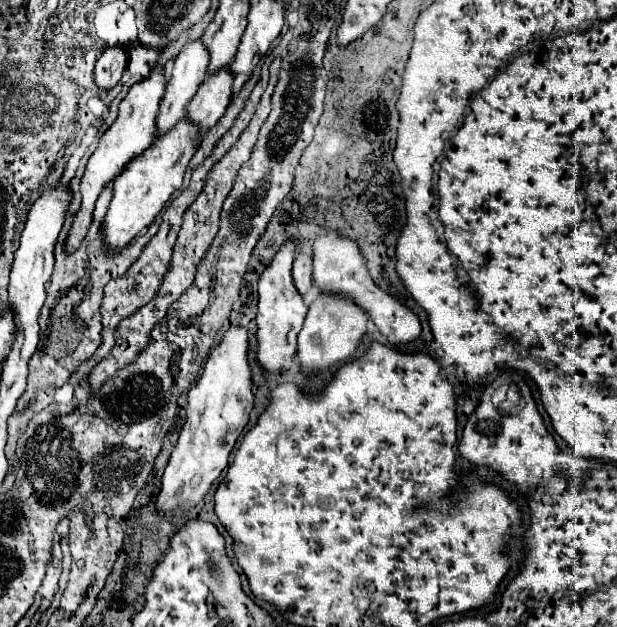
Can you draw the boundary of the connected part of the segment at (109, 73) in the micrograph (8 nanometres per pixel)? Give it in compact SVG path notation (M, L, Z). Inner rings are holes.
M112 46L102 52L102 56L98 58L96 68L94 68L94 78L100 88L110 90L120 82L122 72L128 62L128 54L130 54L130 50L122 48L122 46Z

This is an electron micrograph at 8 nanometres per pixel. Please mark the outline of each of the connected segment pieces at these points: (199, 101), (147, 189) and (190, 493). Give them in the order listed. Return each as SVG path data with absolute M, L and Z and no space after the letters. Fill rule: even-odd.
M230 66L206 76L194 96L190 100L186 114L202 126L202 136L212 128L224 114L230 96L232 96L234 76L230 76Z
M184 116L178 120L178 126L158 136L152 146L146 148L146 152L138 154L130 164L126 164L122 174L116 176L114 198L104 218L104 242L110 252L120 250L130 240L134 240L140 230L150 226L154 216L170 200L172 192L182 186L186 166L194 156L194 136L198 136L198 124L190 124L190 120Z
M230 326L224 332L222 342L206 356L202 376L188 390L186 424L178 434L178 442L162 476L162 490L156 498L158 510L190 512L202 502L214 480L228 466L228 456L248 424L252 406L254 394L248 360L248 330L244 326Z

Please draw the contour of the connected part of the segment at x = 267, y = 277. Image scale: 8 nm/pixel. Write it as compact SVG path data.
M296 238L286 240L272 262L266 266L266 270L258 278L258 360L268 372L280 372L294 366L292 356L298 348L298 332L302 328L304 316L306 316L306 304L302 300L302 294L294 288L292 280L292 262L294 262L294 248Z

